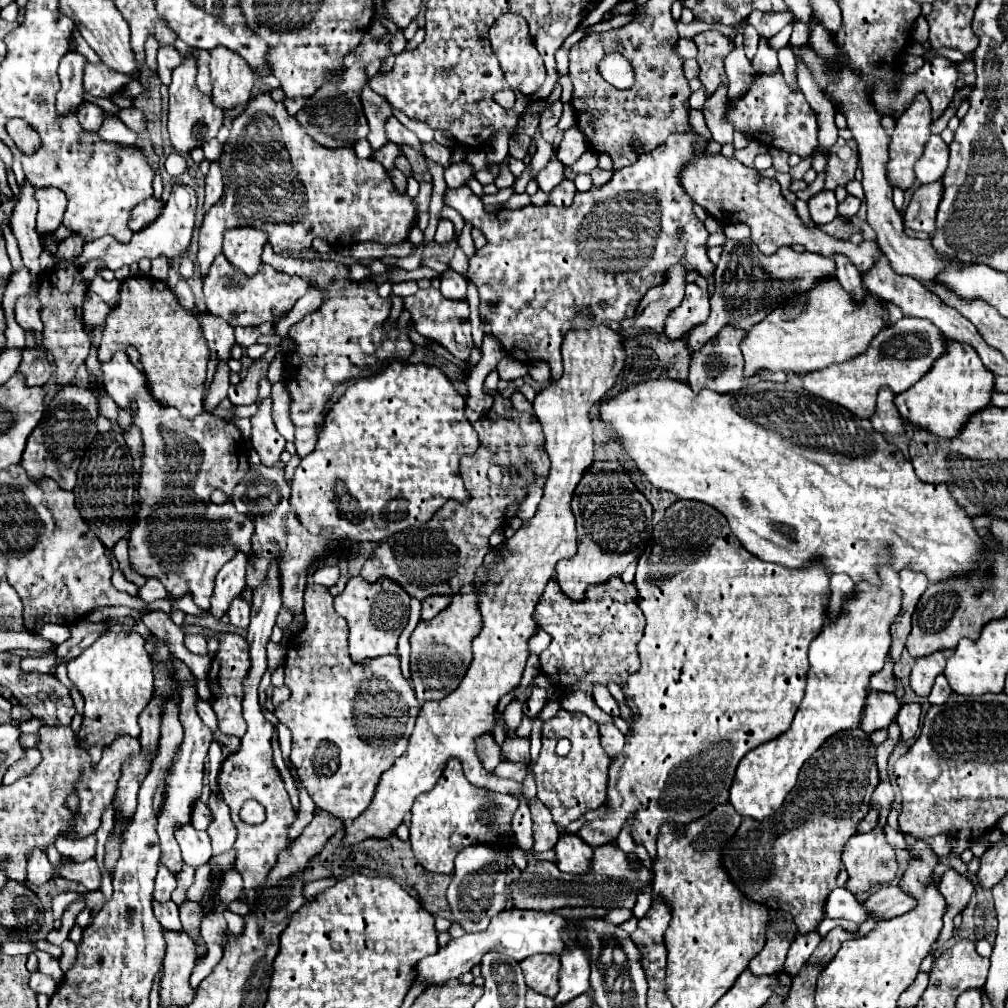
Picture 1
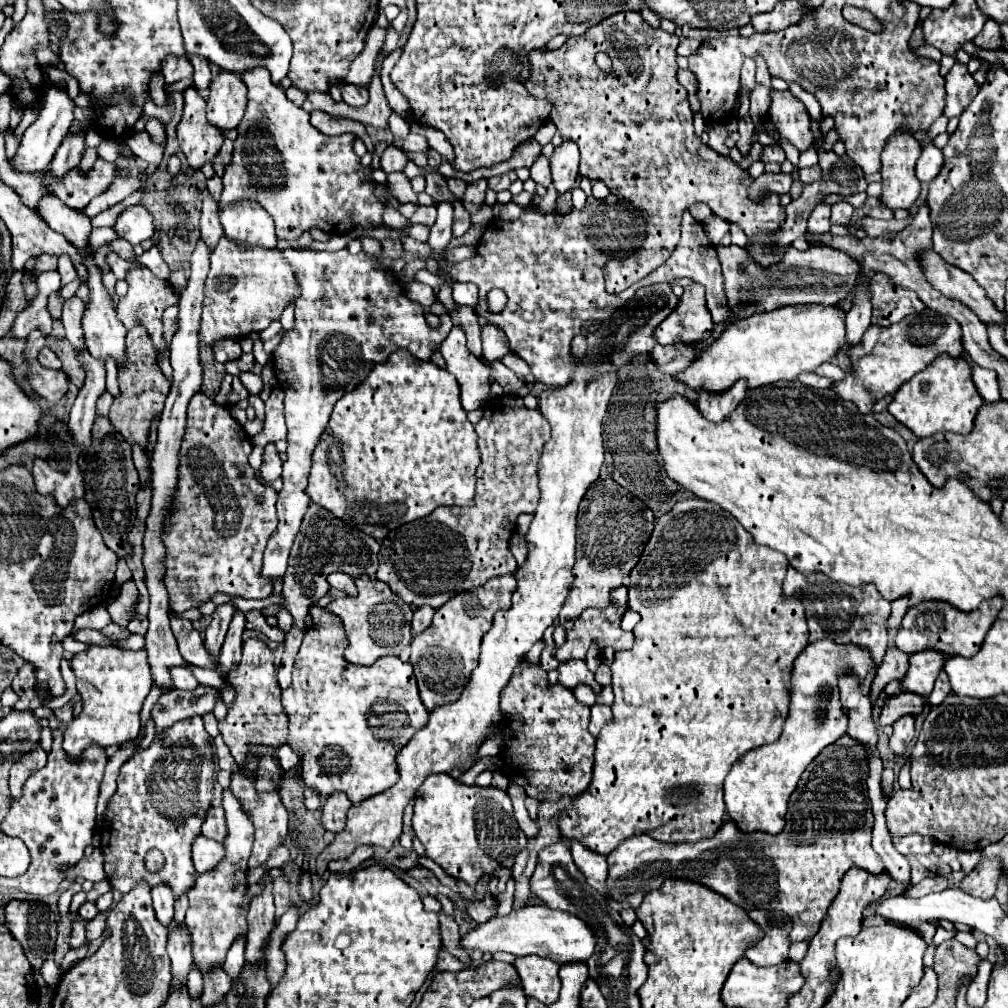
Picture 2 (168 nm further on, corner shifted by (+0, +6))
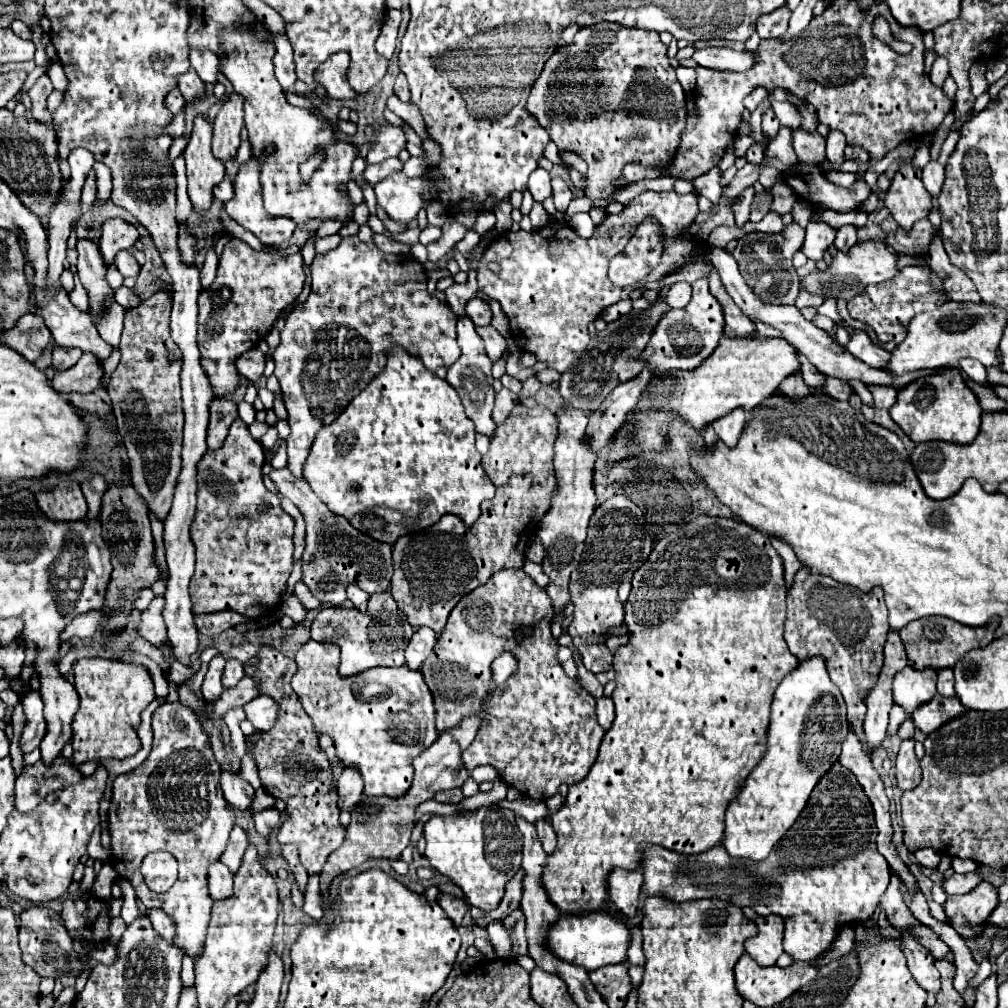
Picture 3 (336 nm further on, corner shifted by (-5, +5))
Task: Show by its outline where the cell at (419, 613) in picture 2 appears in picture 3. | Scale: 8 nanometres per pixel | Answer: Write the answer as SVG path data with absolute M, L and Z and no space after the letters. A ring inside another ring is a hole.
M428 627L416 629L406 647L406 665L410 669L420 669L424 659L432 653L434 645L436 645L436 633L432 633L432 629Z

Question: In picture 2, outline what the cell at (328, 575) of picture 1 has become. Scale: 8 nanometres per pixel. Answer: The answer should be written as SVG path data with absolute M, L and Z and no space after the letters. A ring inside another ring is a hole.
M335 572L333 576L329 576L329 584L333 586L333 588L337 588L337 590L343 590L345 594L349 594L349 596L357 596L357 586L355 586L355 580L351 578L351 576L347 576L347 574L339 574L339 572Z

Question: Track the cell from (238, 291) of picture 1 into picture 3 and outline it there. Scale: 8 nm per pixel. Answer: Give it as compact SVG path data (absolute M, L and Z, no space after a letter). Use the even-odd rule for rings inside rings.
M230 239L222 251L218 273L214 283L204 289L198 297L200 317L198 317L198 345L202 353L202 365L204 371L214 387L216 397L230 393L238 385L238 371L234 367L236 357L240 357L244 351L252 349L258 339L264 339L264 335L270 331L270 327L276 323L276 319L282 315L282 311L300 295L304 287L304 271L302 271L302 255L294 253L290 257L278 257L268 253L258 253L250 245L246 245L240 239Z

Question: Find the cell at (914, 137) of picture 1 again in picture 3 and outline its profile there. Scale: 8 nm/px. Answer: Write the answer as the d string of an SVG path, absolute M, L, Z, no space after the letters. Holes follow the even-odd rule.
M902 163L890 181L884 205L900 227L910 229L918 219L924 219L932 209L932 195L924 189L922 179L916 177L918 167Z

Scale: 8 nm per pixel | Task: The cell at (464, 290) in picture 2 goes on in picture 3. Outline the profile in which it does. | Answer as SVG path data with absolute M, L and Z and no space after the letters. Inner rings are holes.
M472 297L466 303L466 315L474 321L474 325L488 325L490 323L490 317L492 317L488 301L484 301L480 297Z

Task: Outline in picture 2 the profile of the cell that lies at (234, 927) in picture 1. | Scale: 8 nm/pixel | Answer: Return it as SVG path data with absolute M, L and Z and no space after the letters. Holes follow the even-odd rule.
M239 936L235 940L235 944L231 946L229 954L227 954L227 960L225 960L225 972L231 980L239 980L241 978L241 972L243 972L243 966L245 966L245 958L243 958L243 948L245 948L245 938Z

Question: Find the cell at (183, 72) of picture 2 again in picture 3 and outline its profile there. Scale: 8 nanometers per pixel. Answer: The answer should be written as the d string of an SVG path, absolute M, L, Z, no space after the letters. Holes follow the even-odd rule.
M188 69L180 79L178 79L178 89L186 101L194 101L196 97L204 95L204 83L200 77L196 77L194 69Z

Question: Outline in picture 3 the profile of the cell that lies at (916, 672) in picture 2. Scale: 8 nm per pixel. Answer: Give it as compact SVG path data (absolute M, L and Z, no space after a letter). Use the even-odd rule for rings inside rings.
M906 665L896 673L892 691L894 701L912 713L918 705L930 701L936 695L936 669L914 669Z

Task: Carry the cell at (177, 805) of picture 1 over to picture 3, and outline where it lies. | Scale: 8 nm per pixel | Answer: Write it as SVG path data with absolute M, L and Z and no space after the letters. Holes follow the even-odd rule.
M162 703L152 715L154 743L148 759L114 779L108 809L112 837L110 863L126 879L146 909L160 907L176 923L174 945L196 957L202 949L210 921L212 897L206 883L206 867L220 859L234 827L234 813L220 793L220 765L216 765L208 737L190 707ZM152 851L168 851L180 865L178 881L168 893L154 893L142 881L142 859Z

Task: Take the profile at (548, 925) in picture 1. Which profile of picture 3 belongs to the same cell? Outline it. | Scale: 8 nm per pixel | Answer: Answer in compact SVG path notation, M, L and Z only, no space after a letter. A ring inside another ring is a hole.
M584 913L584 915L562 915L552 923L552 929L548 929L548 949L556 953L562 961L568 961L572 965L580 965L586 971L594 971L604 965L622 963L626 961L626 951L630 943L628 927L624 925L624 917L610 915L610 913Z

